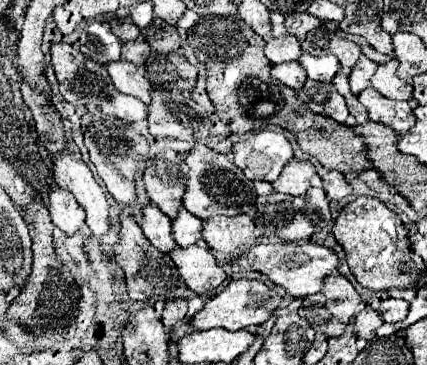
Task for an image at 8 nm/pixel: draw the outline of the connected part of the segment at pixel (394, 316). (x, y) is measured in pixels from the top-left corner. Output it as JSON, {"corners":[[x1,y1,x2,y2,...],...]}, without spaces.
{"corners":[[387,298,387,300,381,302,381,308,379,310,381,310,381,318,385,322,395,324,395,322,401,322,407,316,409,302,407,300,401,300,401,298]]}

